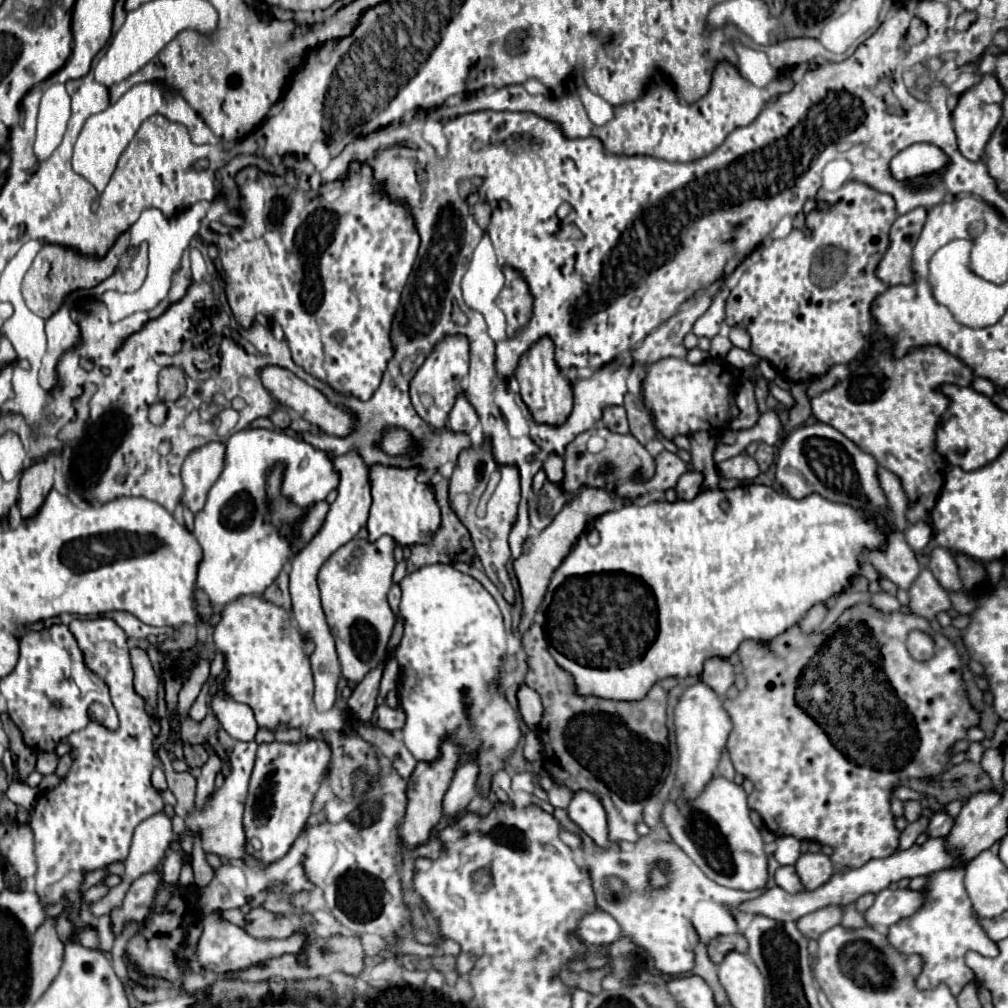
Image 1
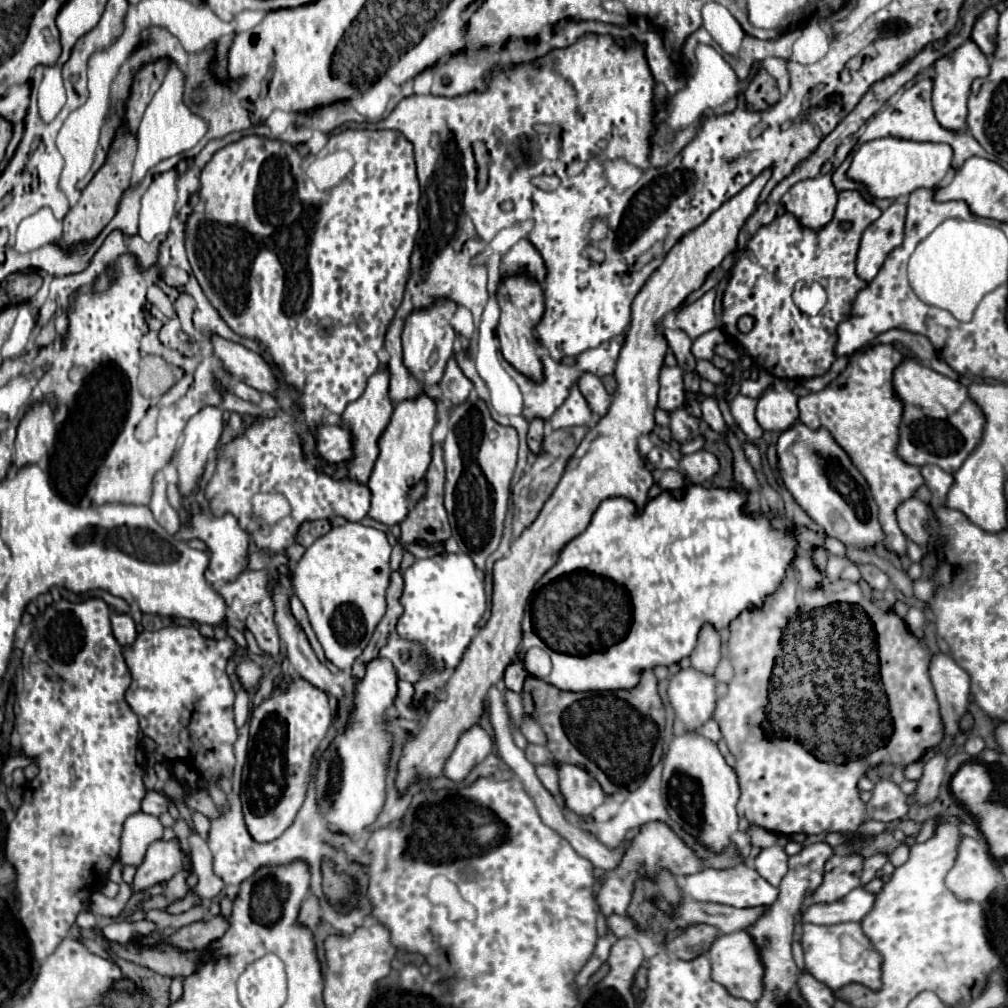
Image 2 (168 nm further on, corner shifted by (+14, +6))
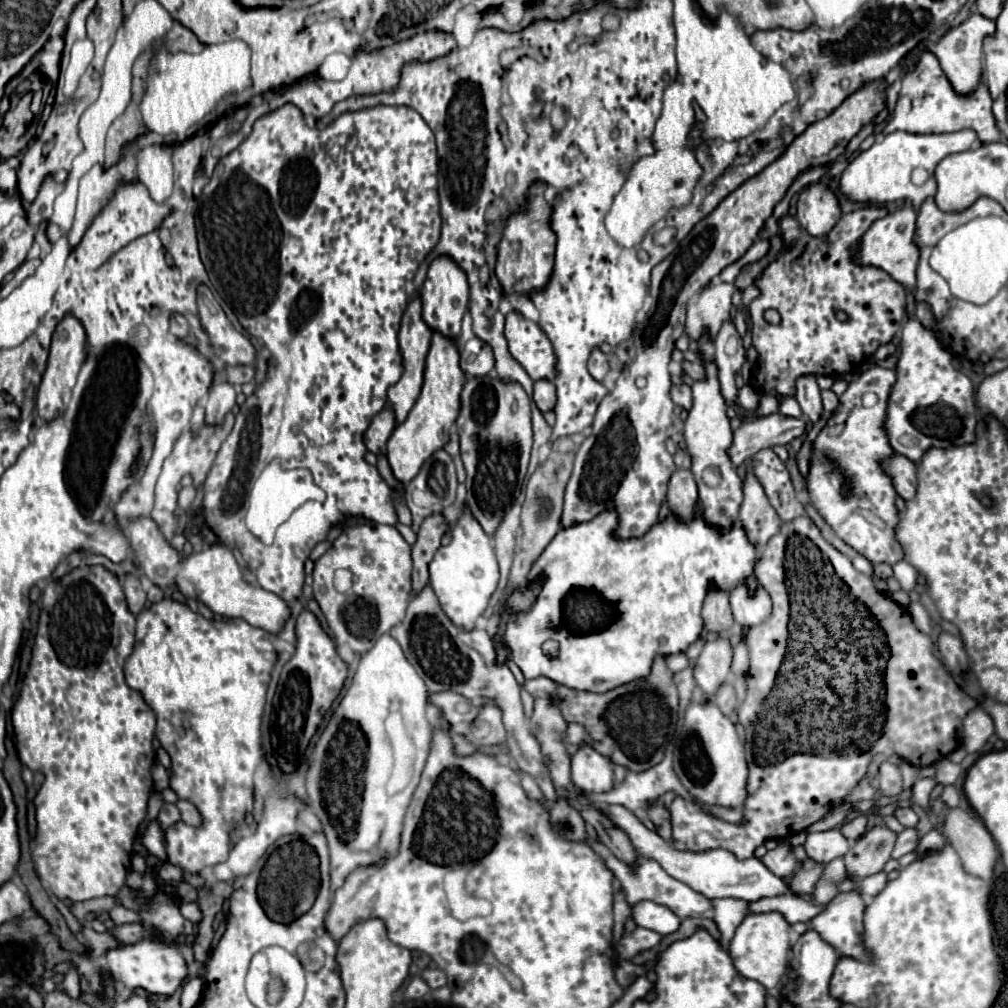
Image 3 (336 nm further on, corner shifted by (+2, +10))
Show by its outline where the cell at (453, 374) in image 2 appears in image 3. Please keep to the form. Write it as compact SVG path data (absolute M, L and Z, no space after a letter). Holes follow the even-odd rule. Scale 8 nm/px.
M473 337L461 347L461 369L467 377L483 377L493 371L493 353L487 343Z

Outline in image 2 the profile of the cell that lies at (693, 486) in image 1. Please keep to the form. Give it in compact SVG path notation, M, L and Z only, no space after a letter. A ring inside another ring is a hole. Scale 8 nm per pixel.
M699 449L697 453L685 455L681 459L681 465L687 473L689 483L703 483L719 471L719 459L713 453L705 451L705 449Z

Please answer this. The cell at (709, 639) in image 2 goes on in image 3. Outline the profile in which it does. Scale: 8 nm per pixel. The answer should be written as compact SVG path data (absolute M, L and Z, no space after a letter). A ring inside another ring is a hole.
M711 589L705 603L703 603L701 617L705 621L707 631L715 631L719 637L723 637L725 631L729 631L729 627L733 625L729 595L725 591L713 591Z

